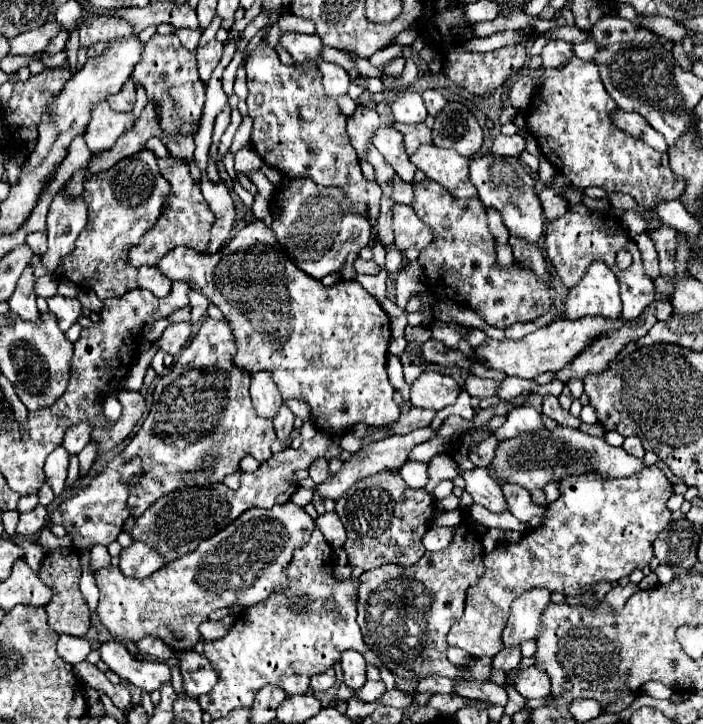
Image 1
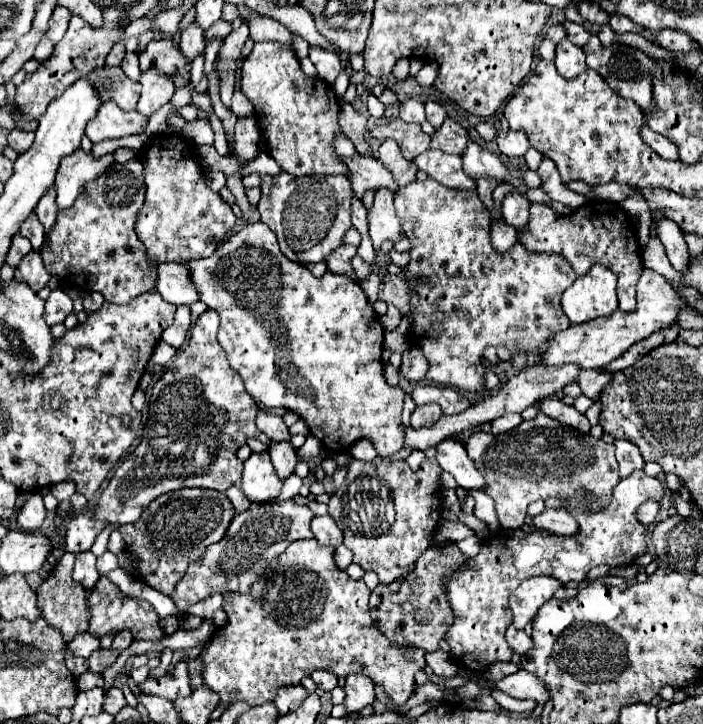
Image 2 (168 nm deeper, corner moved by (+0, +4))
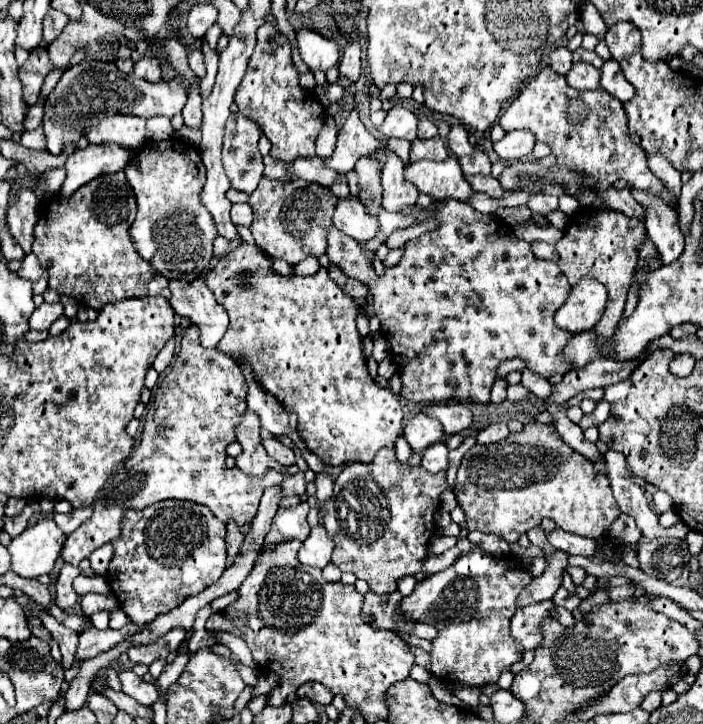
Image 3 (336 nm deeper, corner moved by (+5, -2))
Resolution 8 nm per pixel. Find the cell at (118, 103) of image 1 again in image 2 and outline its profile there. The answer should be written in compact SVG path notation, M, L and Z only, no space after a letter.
M119 66L97 68L87 78L95 84L103 102L113 100L119 104L119 108L123 108L127 112L135 110L135 106L139 102L139 82L129 80Z

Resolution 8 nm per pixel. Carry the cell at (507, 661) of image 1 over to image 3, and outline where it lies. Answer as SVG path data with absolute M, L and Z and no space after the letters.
M538 602L524 608L518 608L512 618L512 636L524 646L524 650L534 650L542 642L542 622L552 618L556 604Z

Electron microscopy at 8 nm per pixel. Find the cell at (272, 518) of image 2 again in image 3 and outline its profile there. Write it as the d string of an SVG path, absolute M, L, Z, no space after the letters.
M300 502L300 504L290 506L290 508L278 508L278 512L274 516L274 522L272 522L272 528L266 534L264 546L272 546L272 544L284 542L284 540L304 542L310 534L306 514L308 514L306 502Z

